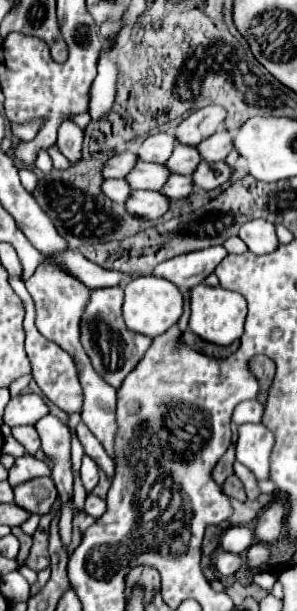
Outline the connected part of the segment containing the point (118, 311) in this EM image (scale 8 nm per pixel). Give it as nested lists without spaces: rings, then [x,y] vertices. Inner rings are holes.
[[[120,286],[92,290],[80,324],[80,340],[86,354],[90,356],[94,370],[114,388],[122,386],[122,380],[142,360],[142,356],[146,354],[152,342],[150,338],[126,328],[122,320],[122,300],[124,300],[124,292]]]

